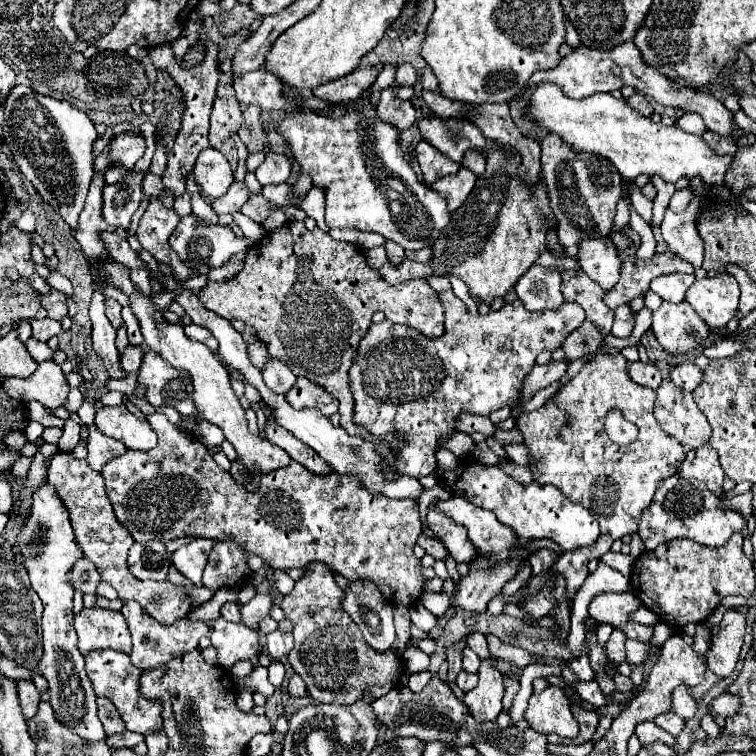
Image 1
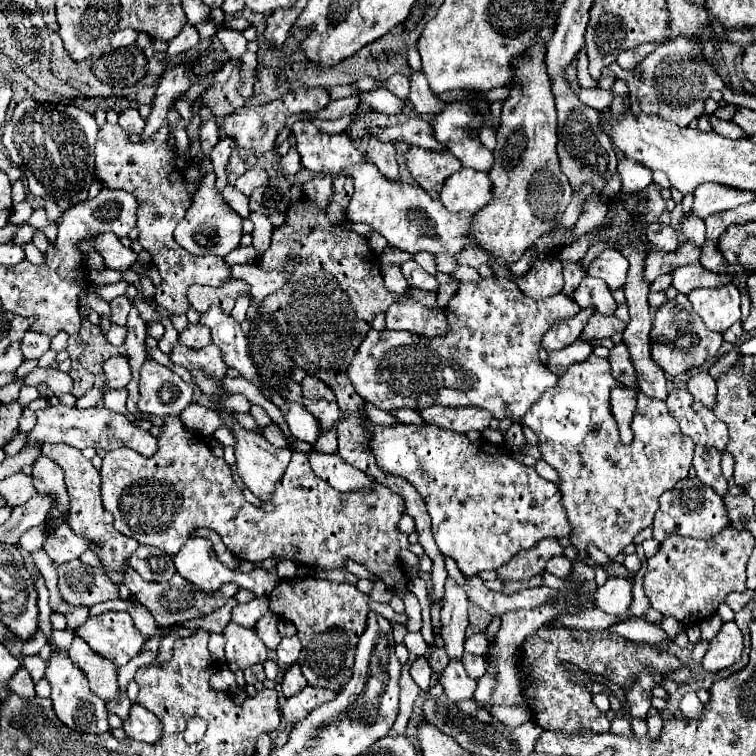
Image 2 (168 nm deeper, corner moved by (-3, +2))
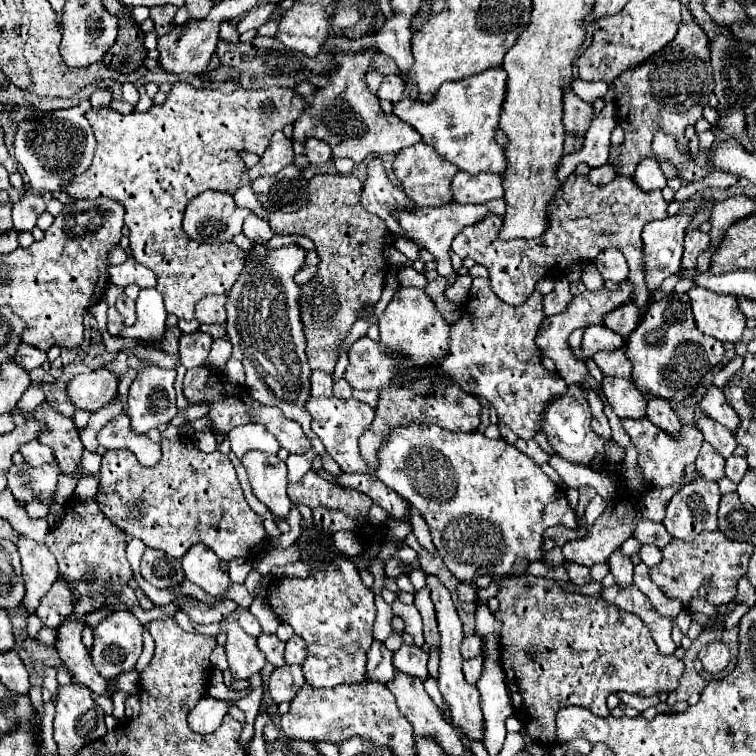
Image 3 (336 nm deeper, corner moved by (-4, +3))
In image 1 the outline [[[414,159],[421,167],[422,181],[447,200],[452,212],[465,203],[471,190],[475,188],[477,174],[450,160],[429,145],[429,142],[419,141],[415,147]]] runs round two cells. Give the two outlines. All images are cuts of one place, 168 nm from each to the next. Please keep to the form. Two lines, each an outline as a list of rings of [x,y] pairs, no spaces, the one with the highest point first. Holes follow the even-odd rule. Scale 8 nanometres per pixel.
[[[423,140],[419,141],[417,147],[415,147],[415,158],[419,167],[421,167],[421,173],[423,173],[423,182],[432,188],[435,181],[440,180],[447,175],[453,175],[461,169],[460,164],[455,163],[429,145],[429,142]]]
[[[461,166],[457,173],[435,181],[432,188],[447,200],[448,208],[453,212],[465,203],[471,190],[475,188],[477,178],[476,173]]]

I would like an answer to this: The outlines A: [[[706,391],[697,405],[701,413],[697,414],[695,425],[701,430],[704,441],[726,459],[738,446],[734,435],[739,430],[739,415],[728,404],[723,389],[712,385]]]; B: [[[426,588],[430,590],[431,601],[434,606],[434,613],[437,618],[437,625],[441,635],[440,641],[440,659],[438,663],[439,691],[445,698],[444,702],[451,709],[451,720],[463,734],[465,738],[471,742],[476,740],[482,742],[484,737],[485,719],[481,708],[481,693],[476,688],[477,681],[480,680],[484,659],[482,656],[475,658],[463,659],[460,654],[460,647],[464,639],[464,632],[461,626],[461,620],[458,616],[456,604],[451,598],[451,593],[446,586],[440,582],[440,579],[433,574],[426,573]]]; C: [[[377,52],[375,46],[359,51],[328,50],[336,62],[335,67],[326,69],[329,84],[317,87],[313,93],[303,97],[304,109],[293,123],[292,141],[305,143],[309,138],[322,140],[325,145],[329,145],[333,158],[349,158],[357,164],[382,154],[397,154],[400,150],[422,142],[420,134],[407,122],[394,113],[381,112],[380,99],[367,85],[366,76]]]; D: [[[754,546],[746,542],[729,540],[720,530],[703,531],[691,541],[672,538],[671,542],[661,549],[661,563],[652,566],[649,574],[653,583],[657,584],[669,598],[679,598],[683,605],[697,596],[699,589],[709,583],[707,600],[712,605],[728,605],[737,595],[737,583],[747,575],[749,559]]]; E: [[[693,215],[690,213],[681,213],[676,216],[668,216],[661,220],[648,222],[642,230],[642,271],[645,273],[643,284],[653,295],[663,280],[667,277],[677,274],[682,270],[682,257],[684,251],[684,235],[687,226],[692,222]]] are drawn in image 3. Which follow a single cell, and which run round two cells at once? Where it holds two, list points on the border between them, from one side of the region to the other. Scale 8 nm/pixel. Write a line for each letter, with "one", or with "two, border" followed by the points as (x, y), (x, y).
A: two, border (700, 413), (706, 414), (718, 421), (733, 435)
B: two, border (463, 659), (461, 671), (464, 679), (469, 684), (475, 685)
C: one
D: one
E: one

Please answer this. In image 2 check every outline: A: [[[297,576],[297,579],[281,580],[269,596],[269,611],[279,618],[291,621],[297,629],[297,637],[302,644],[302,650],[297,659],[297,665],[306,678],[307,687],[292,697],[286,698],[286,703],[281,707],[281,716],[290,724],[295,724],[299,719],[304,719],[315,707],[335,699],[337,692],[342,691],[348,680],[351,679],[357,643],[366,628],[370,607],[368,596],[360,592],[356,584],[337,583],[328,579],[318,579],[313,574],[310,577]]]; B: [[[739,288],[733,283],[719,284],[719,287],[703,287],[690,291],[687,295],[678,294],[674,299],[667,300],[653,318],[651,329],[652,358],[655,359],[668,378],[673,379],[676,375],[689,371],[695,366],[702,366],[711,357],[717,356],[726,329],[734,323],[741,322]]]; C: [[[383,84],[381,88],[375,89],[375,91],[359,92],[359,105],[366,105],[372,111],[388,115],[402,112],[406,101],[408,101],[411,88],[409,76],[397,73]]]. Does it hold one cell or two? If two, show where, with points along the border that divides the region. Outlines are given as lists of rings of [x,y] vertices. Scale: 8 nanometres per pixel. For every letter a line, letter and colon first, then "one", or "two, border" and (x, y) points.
A: two, border (307, 686), (322, 686), (336, 692)
B: two, border (687, 295), (694, 312), (704, 325), (709, 330), (721, 334)
C: two, border (384, 85), (392, 93), (405, 101)

